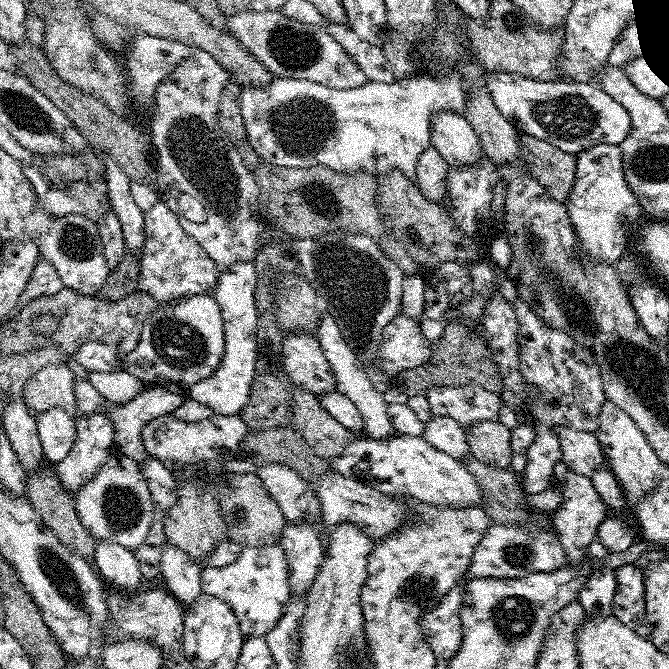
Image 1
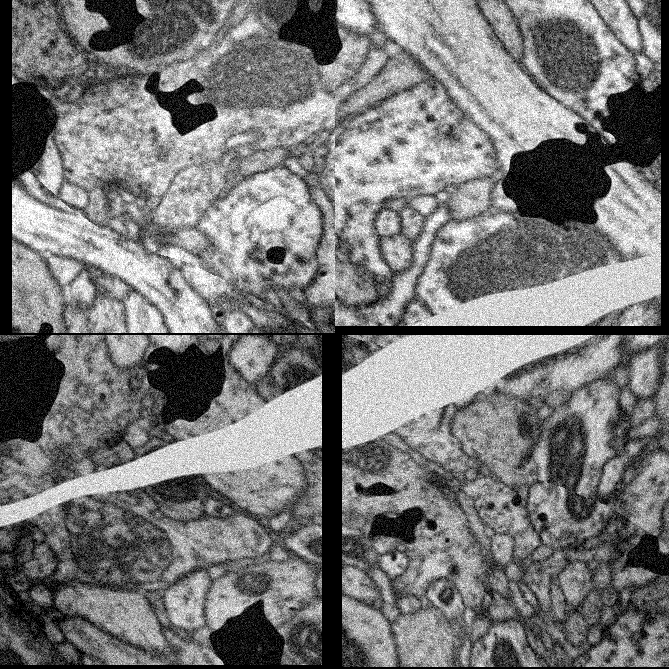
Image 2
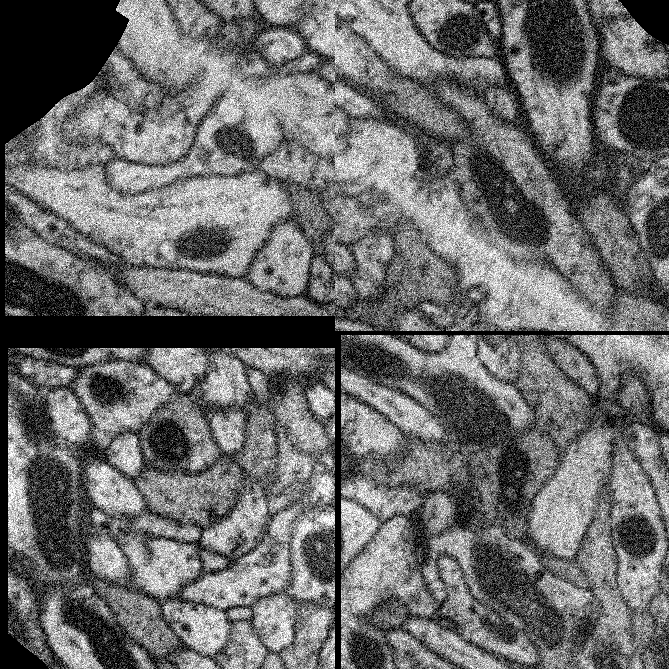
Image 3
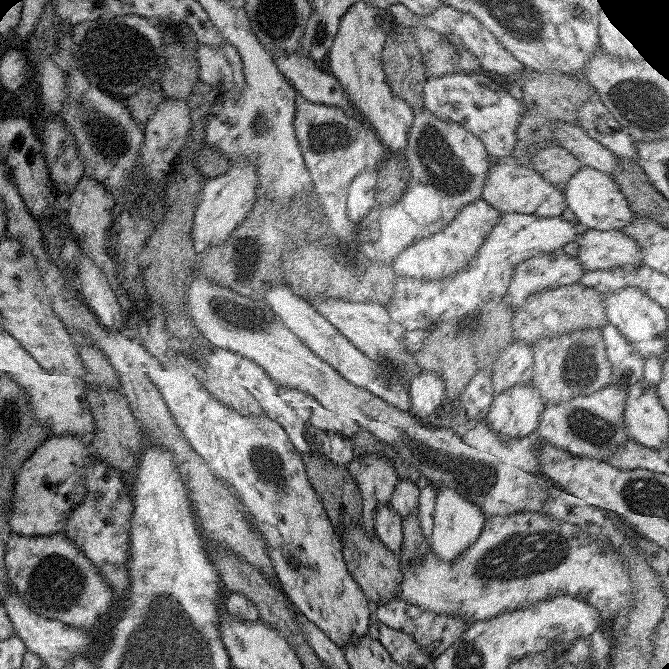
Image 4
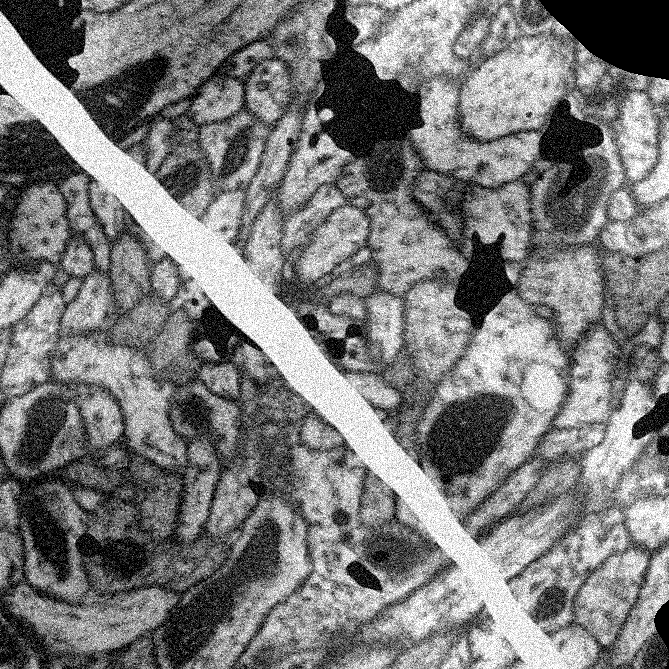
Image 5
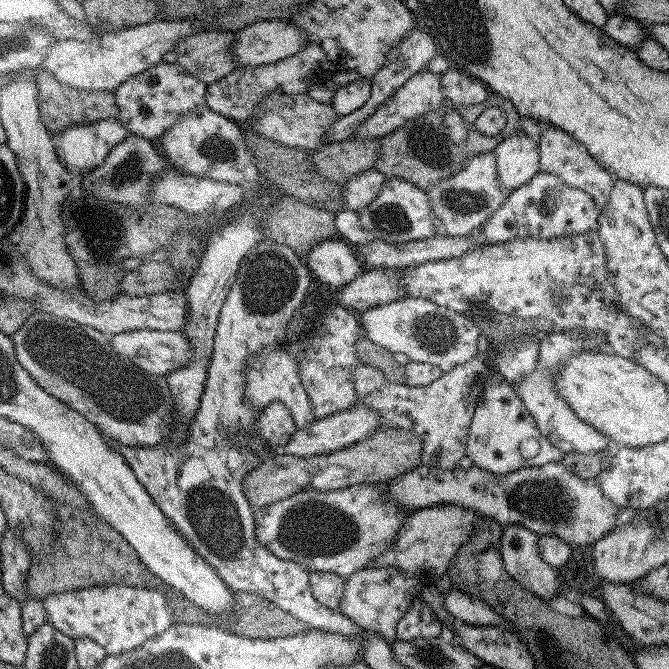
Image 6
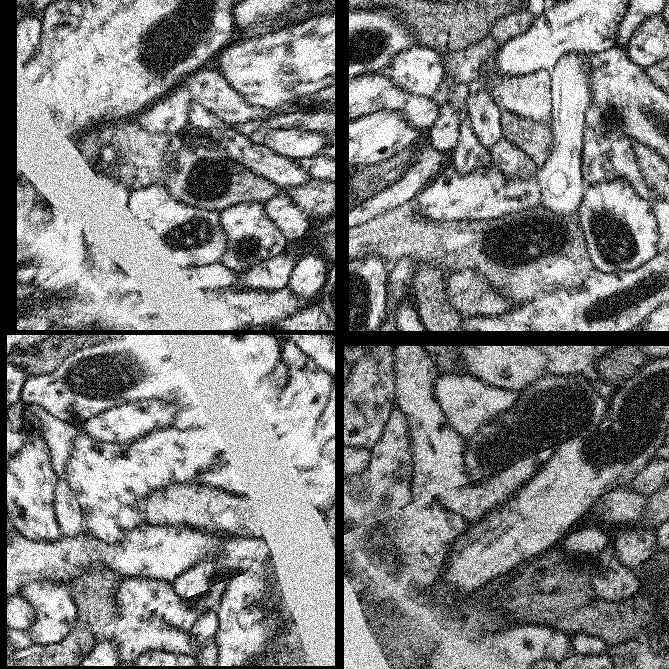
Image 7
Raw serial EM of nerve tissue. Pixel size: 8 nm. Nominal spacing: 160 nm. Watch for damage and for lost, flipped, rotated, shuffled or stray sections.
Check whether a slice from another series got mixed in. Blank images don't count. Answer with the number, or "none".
2

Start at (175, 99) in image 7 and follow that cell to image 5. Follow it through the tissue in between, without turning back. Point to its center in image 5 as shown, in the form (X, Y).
(157, 142)

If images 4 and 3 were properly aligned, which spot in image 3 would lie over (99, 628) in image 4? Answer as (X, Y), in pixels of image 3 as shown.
(604, 82)

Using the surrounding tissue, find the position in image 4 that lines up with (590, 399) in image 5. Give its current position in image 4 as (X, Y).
(279, 614)

